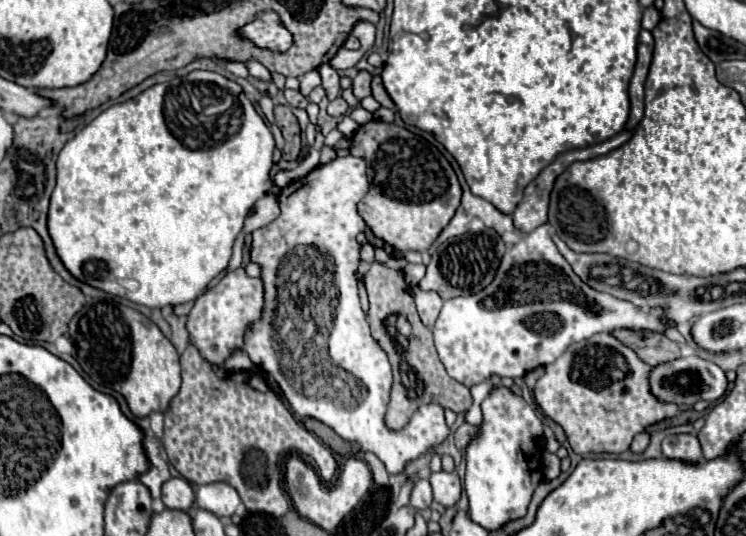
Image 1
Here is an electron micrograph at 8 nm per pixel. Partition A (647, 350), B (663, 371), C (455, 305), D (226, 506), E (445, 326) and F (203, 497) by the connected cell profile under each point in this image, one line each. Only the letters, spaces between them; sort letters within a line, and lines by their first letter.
A
B
C E
D F

